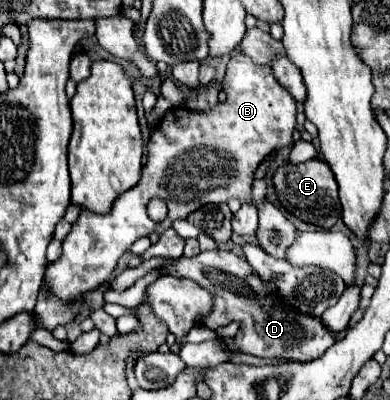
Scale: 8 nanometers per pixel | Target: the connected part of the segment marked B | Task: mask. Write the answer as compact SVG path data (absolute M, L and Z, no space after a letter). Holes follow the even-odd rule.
M245 54L231 56L231 60L227 64L227 74L225 74L223 86L225 86L225 94L227 94L225 104L217 104L215 108L205 110L205 112L195 112L195 110L187 110L187 108L173 108L167 112L167 116L157 124L157 128L151 134L149 160L145 162L145 166L141 170L141 180L133 188L129 188L127 192L119 194L117 200L113 202L113 208L107 214L97 214L97 212L91 214L87 208L81 210L77 222L73 224L73 230L63 240L61 258L51 262L45 270L43 288L47 292L51 292L55 298L63 300L63 304L71 304L75 298L99 288L99 284L103 284L109 278L109 274L113 272L121 254L125 250L129 250L137 238L149 236L151 232L161 234L165 228L171 226L173 220L187 218L191 214L191 210L201 208L203 204L219 204L219 202L227 202L231 198L239 198L239 202L249 200L253 172L257 170L257 166L273 150L287 146L293 140L297 102L283 86L277 84L269 66L259 66L259 64L251 62ZM153 196L167 200L169 214L167 214L165 222L153 222L145 214L145 206Z

